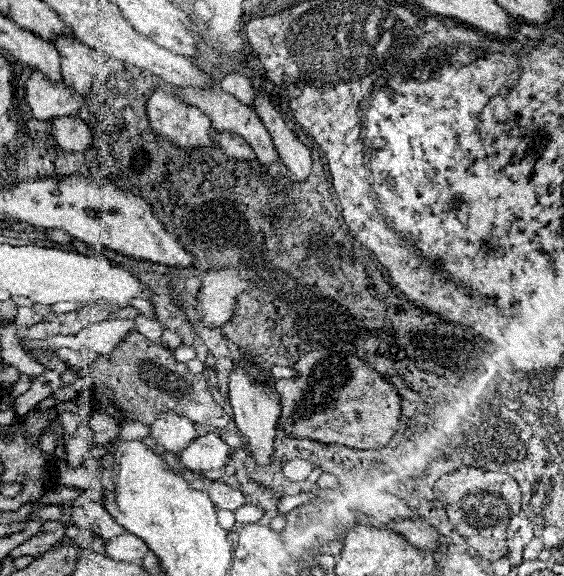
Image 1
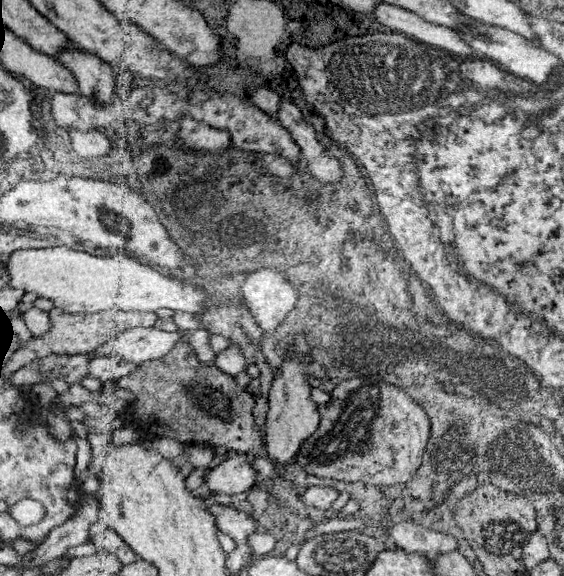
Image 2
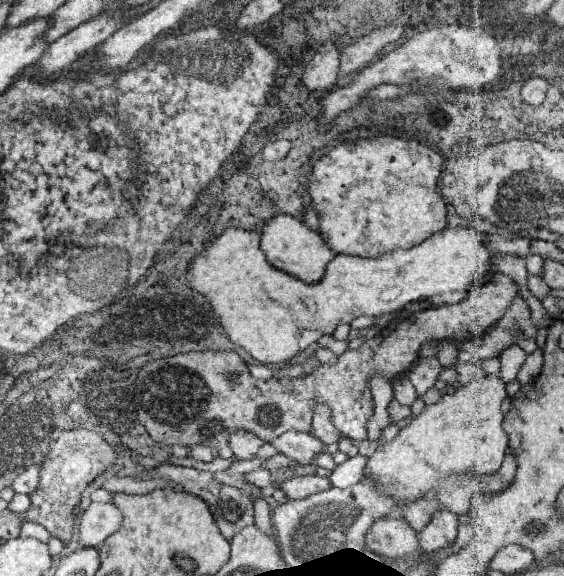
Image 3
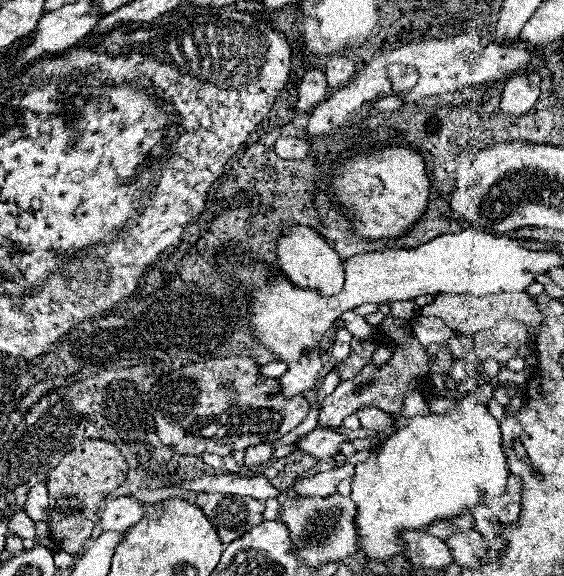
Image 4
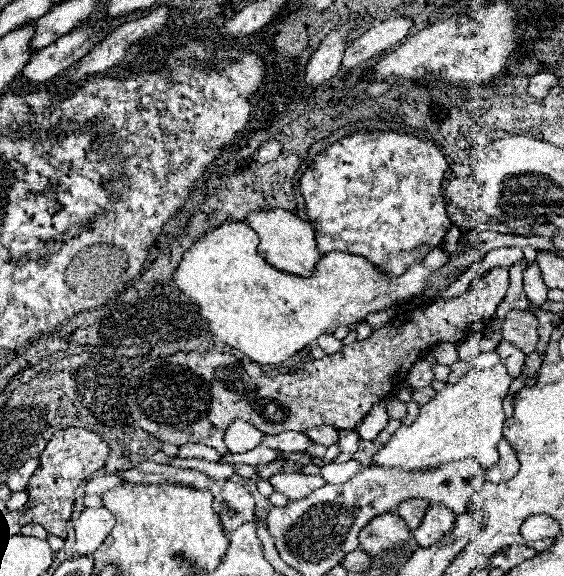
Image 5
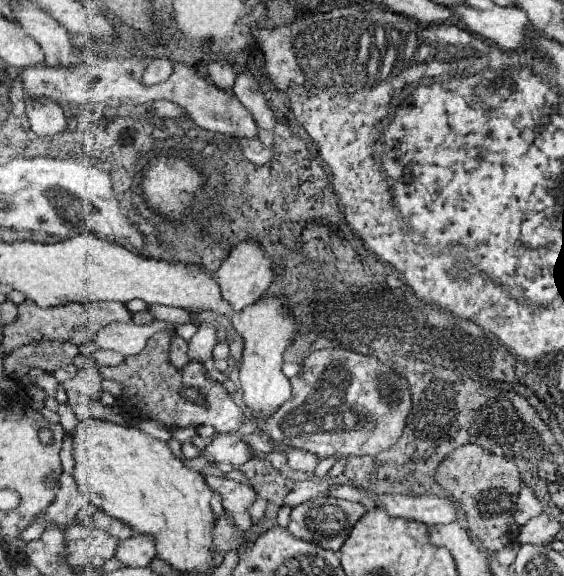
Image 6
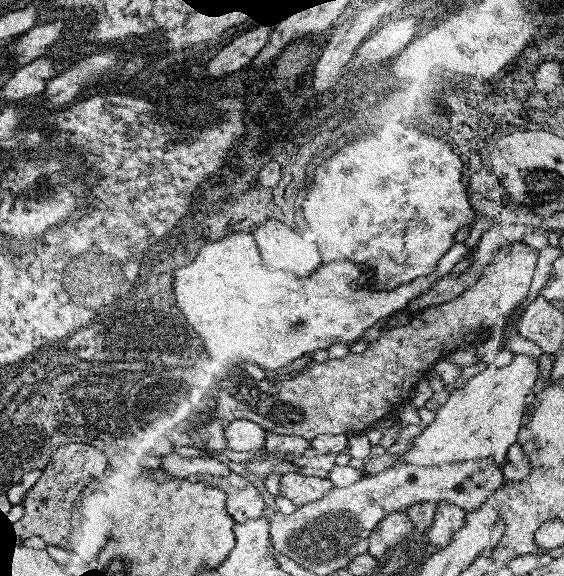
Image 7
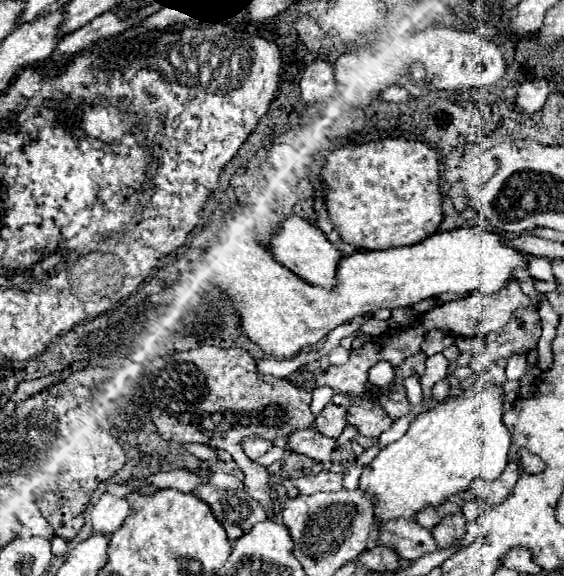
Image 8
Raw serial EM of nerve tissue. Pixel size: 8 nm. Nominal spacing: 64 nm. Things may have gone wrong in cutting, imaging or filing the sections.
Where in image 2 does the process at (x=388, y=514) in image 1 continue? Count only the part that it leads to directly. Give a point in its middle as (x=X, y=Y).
(x=407, y=537)

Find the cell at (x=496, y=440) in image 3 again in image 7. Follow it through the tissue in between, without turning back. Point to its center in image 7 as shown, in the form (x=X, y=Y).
(x=483, y=419)

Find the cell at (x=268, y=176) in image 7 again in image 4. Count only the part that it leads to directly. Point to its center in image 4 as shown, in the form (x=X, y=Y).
(x=288, y=148)

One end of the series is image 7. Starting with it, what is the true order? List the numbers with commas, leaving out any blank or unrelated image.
7, 5, 3, 8, 4, 6, 2, 1

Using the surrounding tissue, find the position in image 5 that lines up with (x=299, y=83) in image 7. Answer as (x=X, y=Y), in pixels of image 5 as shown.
(x=297, y=65)

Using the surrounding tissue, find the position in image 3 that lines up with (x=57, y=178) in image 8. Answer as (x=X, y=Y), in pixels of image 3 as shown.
(x=61, y=174)

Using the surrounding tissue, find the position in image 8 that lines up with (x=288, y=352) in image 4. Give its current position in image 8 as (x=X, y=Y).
(x=289, y=351)

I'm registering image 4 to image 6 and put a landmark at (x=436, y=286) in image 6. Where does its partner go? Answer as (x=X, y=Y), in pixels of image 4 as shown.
(x=117, y=289)

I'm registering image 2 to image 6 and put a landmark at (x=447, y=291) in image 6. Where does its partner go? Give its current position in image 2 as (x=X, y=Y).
(x=485, y=313)

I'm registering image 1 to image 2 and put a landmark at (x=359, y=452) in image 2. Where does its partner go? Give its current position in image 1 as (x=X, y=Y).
(x=335, y=421)

